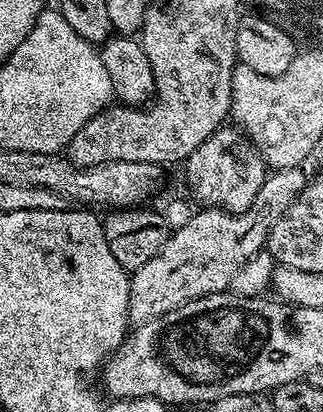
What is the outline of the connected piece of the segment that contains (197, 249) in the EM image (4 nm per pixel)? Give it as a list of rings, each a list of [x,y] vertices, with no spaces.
[[[300,168],[278,169],[272,175],[266,176],[263,187],[257,196],[257,202],[250,209],[242,213],[229,213],[226,209],[212,207],[202,208],[194,212],[192,219],[183,227],[172,230],[166,242],[153,258],[147,260],[143,266],[132,270],[129,278],[129,319],[130,322],[140,323],[150,321],[156,317],[162,317],[164,313],[170,313],[181,305],[187,304],[200,297],[206,297],[212,293],[224,293],[233,284],[235,271],[243,267],[258,253],[266,248],[269,231],[273,228],[276,211],[284,211],[289,208],[291,202],[305,190],[307,177],[301,174]]]

